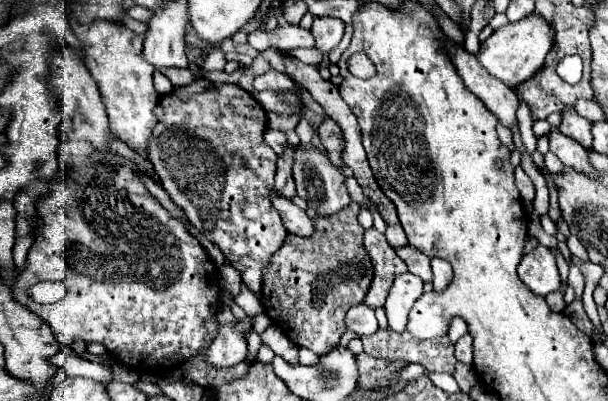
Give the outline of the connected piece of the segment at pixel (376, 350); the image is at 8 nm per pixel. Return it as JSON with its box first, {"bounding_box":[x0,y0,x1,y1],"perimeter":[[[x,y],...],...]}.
{"bounding_box":[362,330,456,374],"perimeter":[[[378,330],[368,338],[362,338],[364,352],[376,358],[390,360],[408,360],[418,362],[430,372],[450,372],[454,374],[456,358],[454,344],[448,336],[440,336],[438,340],[420,340],[410,332],[394,332],[394,330]]]}

